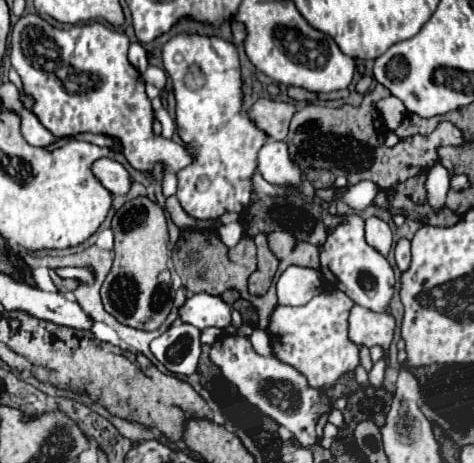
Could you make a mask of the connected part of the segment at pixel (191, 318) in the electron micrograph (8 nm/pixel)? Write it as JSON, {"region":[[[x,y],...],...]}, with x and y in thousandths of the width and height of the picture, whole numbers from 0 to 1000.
{"region":[[[439,633],[401,637],[392,654],[380,663],[376,689],[384,698],[409,702],[422,715],[435,706],[473,711],[485,702],[485,659],[477,659],[456,637],[439,637]]]}

